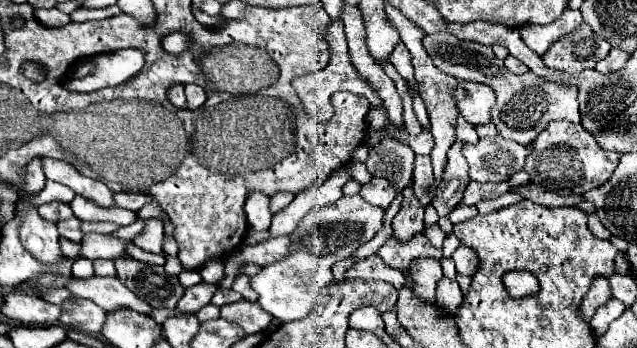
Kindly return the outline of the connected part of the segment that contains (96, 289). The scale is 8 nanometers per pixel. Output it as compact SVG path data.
M90 277L90 279L78 279L68 285L72 295L84 297L94 301L96 305L104 307L106 311L114 313L120 309L132 309L142 315L150 315L152 307L138 299L118 277Z

